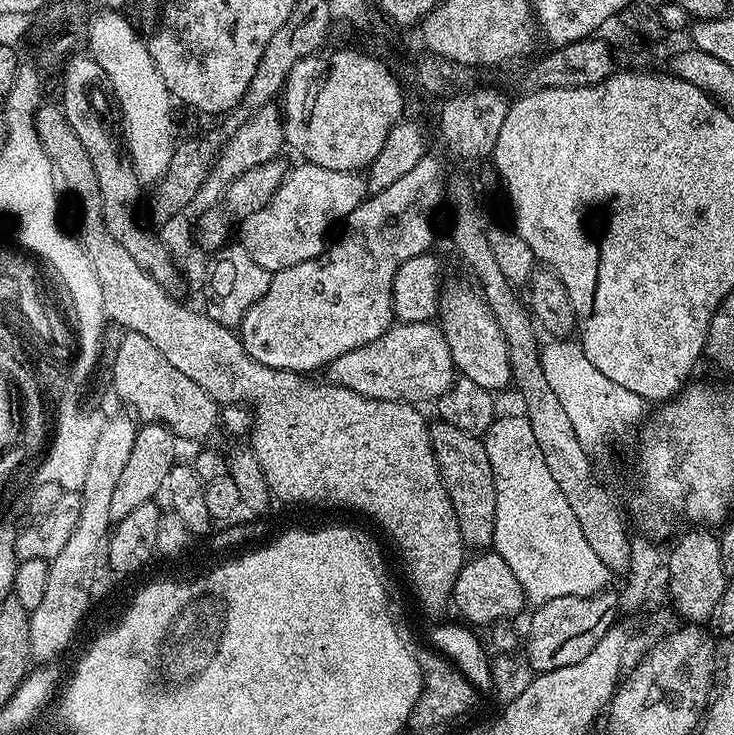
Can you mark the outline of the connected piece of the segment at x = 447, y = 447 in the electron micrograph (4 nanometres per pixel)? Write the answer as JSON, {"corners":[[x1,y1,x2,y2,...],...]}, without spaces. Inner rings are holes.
{"corners":[[437,419,435,423,428,430,430,442,446,494,456,511,464,543,469,549,476,548,472,550,487,549,494,538,495,484,486,446,481,437,458,430,458,426,450,426,450,422]]}

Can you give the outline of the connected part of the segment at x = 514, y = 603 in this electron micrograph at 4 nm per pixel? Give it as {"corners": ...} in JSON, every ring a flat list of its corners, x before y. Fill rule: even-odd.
{"corners":[[484,550,473,558,465,559,462,570,454,582,451,603,465,616,467,623,472,626,484,624,491,626,497,622,516,618,526,607,524,590,514,576,510,566,499,557,496,551]]}

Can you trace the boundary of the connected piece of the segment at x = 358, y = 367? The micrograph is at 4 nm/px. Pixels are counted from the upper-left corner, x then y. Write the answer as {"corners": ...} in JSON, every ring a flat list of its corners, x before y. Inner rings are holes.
{"corners":[[414,322,413,324,397,323,389,327,387,332,374,342,366,346,358,346,330,362,326,369,327,379,333,384,342,386,346,390,354,390,354,394,362,394,368,398,379,400,402,400,406,404,419,405,419,400,435,402,440,399,446,390,450,390,458,373,454,362,450,358,450,346,444,337,444,331,440,329,439,323]]}

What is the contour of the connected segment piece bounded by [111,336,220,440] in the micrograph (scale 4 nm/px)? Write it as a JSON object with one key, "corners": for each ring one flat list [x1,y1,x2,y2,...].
{"corners":[[130,336,118,354,116,379,111,385,123,403,145,423,163,423,179,439,198,440,219,427,220,406,206,394,204,388,179,372,164,360,144,338]]}

